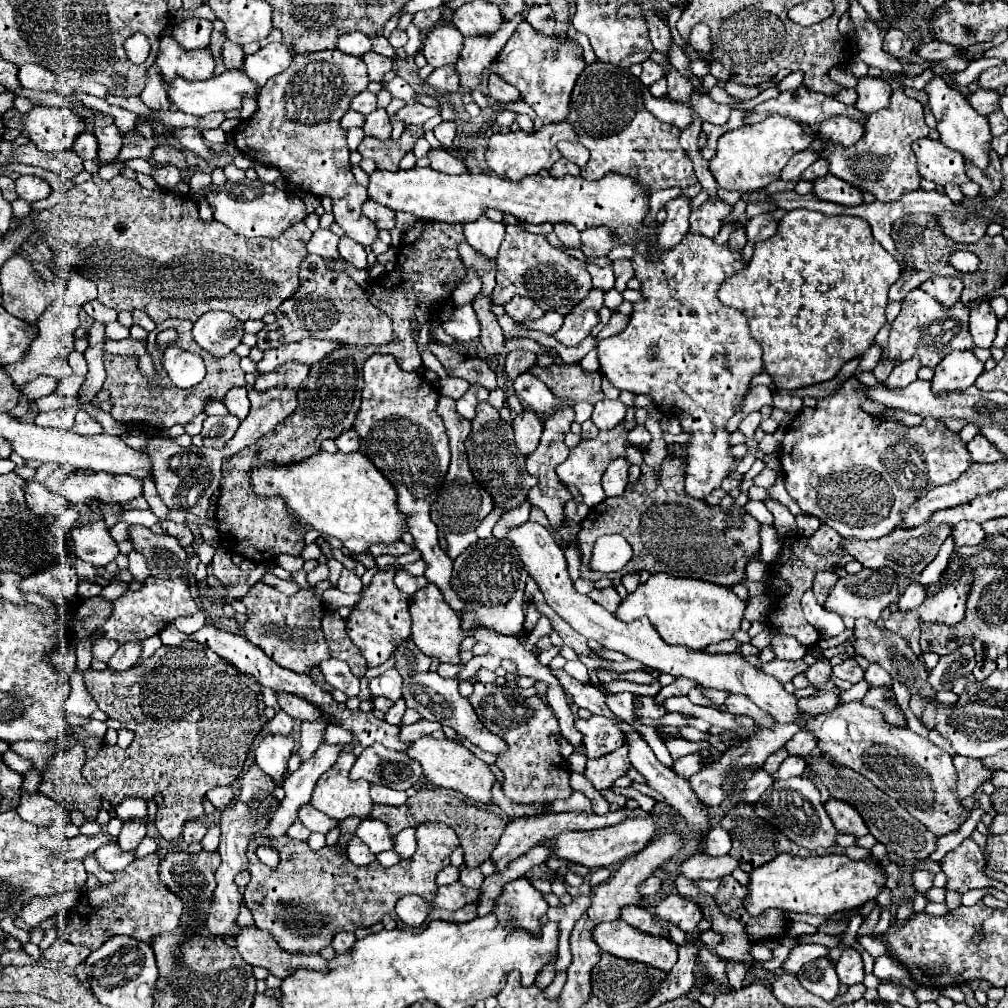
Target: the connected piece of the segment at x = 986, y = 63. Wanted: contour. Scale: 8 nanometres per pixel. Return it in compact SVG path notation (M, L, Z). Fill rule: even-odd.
M999 58L973 60L973 62L969 62L969 66L967 66L963 72L957 72L957 74L953 76L953 80L955 80L957 86L967 86L967 84L971 84L973 80L977 80L977 76L979 76L983 70L987 70L987 68L991 68L991 66L997 66L997 64L1003 64L1003 60L999 60Z

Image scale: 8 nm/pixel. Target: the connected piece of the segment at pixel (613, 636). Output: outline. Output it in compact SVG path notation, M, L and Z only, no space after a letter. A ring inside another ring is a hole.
M525 522L521 526L509 528L505 534L515 550L519 552L519 558L527 570L527 574L537 582L541 588L547 604L579 634L583 634L589 640L597 640L607 650L623 652L625 656L643 662L645 666L651 666L659 672L671 674L671 676L685 676L693 678L701 686L717 688L717 690L731 690L735 694L747 694L761 710L769 712L777 722L805 722L805 718L797 712L797 698L793 694L787 694L785 688L775 680L763 674L759 668L745 662L743 656L737 654L705 654L699 650L683 648L683 646L671 646L661 640L657 630L651 626L647 618L639 618L633 622L621 622L615 618L615 614L603 610L603 606L591 602L589 596L579 594L573 586L573 580L567 572L567 562L563 556L563 550L555 544L551 532L535 522Z

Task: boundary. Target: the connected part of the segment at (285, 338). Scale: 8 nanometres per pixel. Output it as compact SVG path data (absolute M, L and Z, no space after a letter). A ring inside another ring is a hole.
M307 254L299 268L299 290L281 302L281 306L273 312L275 322L265 324L257 332L257 348L269 350L281 344L299 342L303 338L327 338L337 340L341 344L359 344L359 346L381 346L393 340L391 318L375 308L365 290L353 282L345 272L333 272L317 254Z

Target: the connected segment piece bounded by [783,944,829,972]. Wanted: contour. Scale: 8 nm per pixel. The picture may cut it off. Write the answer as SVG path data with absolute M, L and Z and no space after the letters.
M803 944L803 946L795 946L789 954L789 958L783 964L783 970L787 972L797 972L805 962L811 962L815 958L827 958L829 956L829 948L823 944Z

